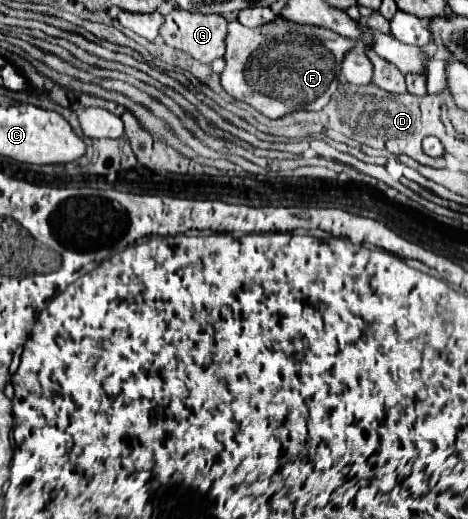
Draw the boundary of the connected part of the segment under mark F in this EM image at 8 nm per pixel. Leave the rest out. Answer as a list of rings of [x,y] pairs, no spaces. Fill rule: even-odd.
[[[282,16],[260,28],[246,28],[234,20],[228,24],[222,86],[268,118],[280,118],[300,108],[322,110],[338,86],[344,52],[352,46],[352,40],[340,38],[332,30],[294,24]]]

